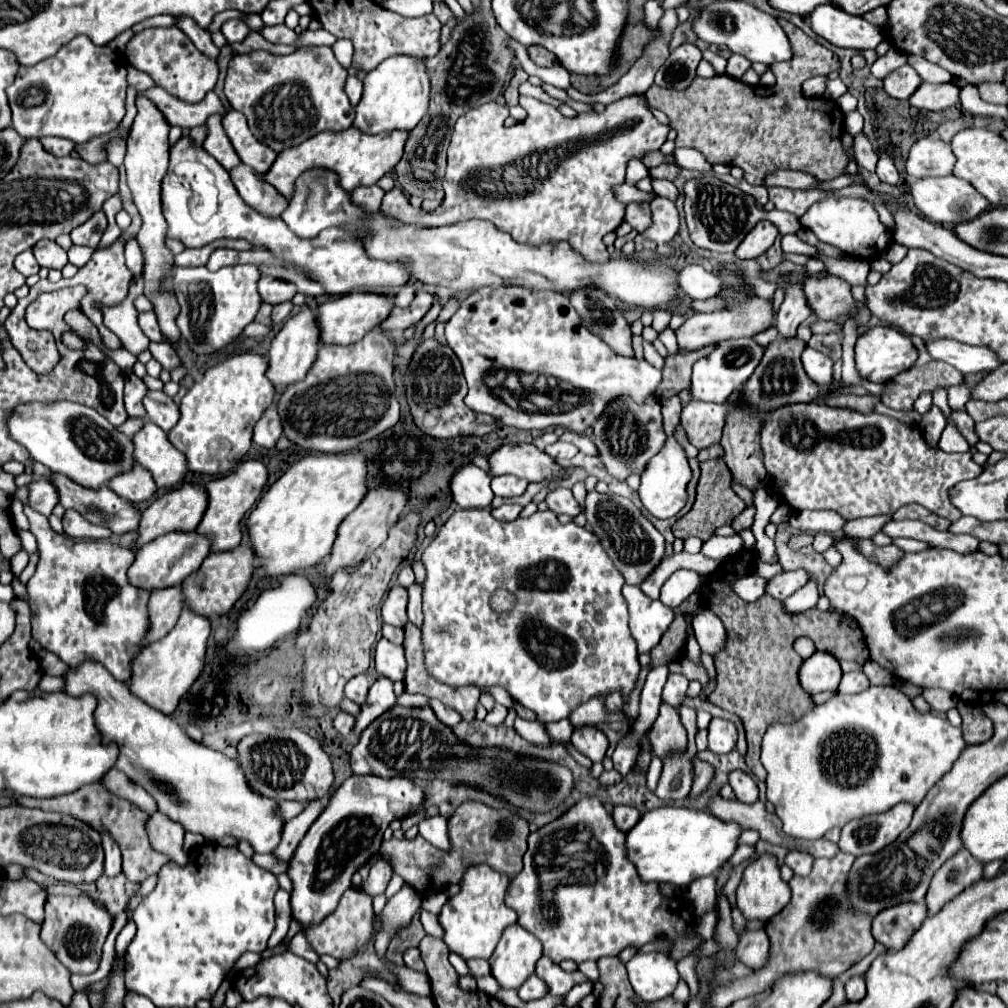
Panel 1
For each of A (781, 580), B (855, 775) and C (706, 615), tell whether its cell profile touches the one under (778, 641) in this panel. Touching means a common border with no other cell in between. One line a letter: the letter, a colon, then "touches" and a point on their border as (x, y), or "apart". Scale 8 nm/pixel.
A: touches (774, 597)
B: touches (766, 730)
C: touches (722, 623)

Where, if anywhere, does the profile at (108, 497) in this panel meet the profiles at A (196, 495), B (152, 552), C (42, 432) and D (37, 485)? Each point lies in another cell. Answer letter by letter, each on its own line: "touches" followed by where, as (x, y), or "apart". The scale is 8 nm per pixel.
A: touches (139, 521)
B: apart
C: touches (78, 482)
D: touches (54, 487)

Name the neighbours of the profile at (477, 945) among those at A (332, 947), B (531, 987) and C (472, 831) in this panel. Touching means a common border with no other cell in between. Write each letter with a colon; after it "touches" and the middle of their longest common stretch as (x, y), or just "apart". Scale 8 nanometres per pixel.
A: apart
B: apart
C: touches (489, 866)

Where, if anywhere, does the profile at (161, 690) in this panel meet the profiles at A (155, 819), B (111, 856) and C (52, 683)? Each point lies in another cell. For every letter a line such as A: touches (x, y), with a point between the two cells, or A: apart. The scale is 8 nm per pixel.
A: apart
B: apart
C: apart

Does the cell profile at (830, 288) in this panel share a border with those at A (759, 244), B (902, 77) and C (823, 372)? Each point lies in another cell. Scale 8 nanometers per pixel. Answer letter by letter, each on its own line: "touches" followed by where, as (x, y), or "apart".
A: apart
B: apart
C: apart

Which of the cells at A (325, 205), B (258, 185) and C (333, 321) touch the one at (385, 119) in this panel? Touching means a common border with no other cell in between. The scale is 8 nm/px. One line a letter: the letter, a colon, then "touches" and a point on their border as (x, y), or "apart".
A: apart
B: apart
C: apart

